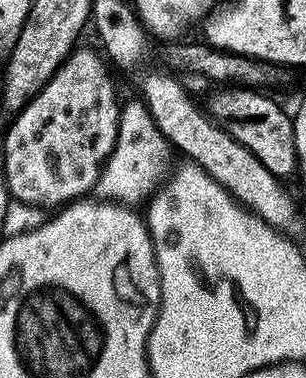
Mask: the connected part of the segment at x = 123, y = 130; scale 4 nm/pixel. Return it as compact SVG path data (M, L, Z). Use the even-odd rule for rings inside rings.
M139 98L126 102L119 108L117 145L105 165L93 194L105 202L119 202L123 206L139 206L151 198L160 179L170 146L152 121L150 111Z

